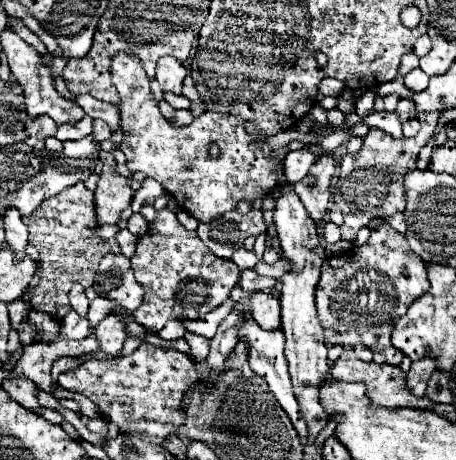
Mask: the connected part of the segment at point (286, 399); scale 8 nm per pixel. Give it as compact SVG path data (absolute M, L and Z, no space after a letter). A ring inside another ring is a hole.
M244 316L244 320L240 320L236 324L236 330L238 330L238 340L244 340L246 346L248 346L248 362L250 362L250 368L262 376L266 380L266 384L270 386L270 392L276 396L278 404L282 406L282 410L288 414L292 426L296 428L298 436L300 436L300 442L306 444L308 440L308 428L306 428L306 422L302 418L302 412L300 412L300 406L294 398L294 392L292 392L292 382L290 382L290 376L288 376L288 364L286 364L286 356L284 356L284 334L282 334L282 328L276 328L272 332L266 332L266 330L260 330L260 326L254 322L252 316Z

